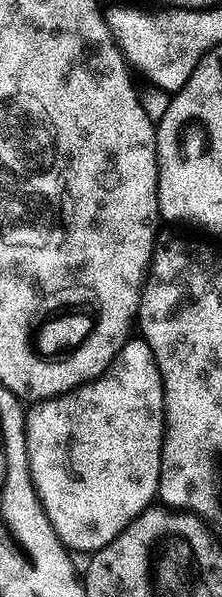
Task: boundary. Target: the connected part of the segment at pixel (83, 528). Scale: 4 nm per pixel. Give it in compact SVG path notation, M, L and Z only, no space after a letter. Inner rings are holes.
M138 335L128 337L127 342L109 363L107 370L99 377L95 377L75 389L70 389L68 393L34 402L26 410L25 420L27 423L25 443L27 444L27 462L31 472L31 482L49 523L53 523L53 531L57 531L61 543L66 545L68 550L74 551L76 554L79 552L90 555L95 550L113 543L113 539L117 539L117 535L121 535L121 531L125 531L125 527L129 527L131 520L144 513L156 500L159 491L159 472L161 471L161 447L163 446L163 380L161 371L153 359L153 351L149 351L149 343L145 343L142 337Z

